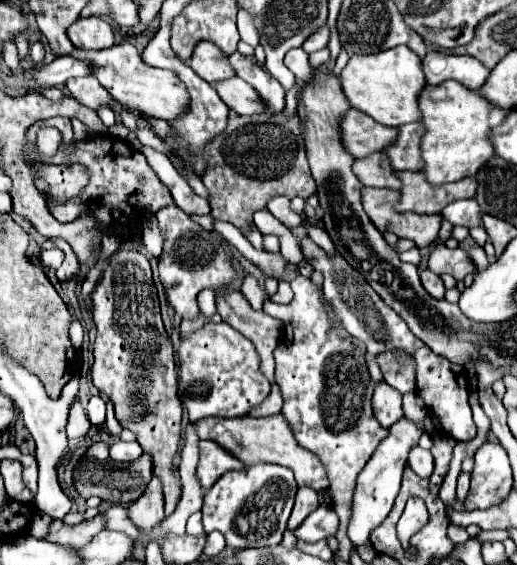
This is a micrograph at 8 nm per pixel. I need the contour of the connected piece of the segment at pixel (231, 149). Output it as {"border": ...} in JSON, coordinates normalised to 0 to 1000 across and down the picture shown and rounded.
{"border":[[[445,195],[437,230],[398,255],[395,276],[402,287],[404,315],[395,312],[391,319],[406,340],[410,375],[400,382],[383,382],[379,395],[402,409],[412,407],[418,389],[437,389],[449,393],[476,418],[476,407],[487,400],[491,375],[515,368],[530,347],[596,350],[611,340],[611,322],[592,283],[588,230],[576,198],[569,198],[565,205],[553,205],[549,195],[538,202],[515,198],[464,205]]]}

